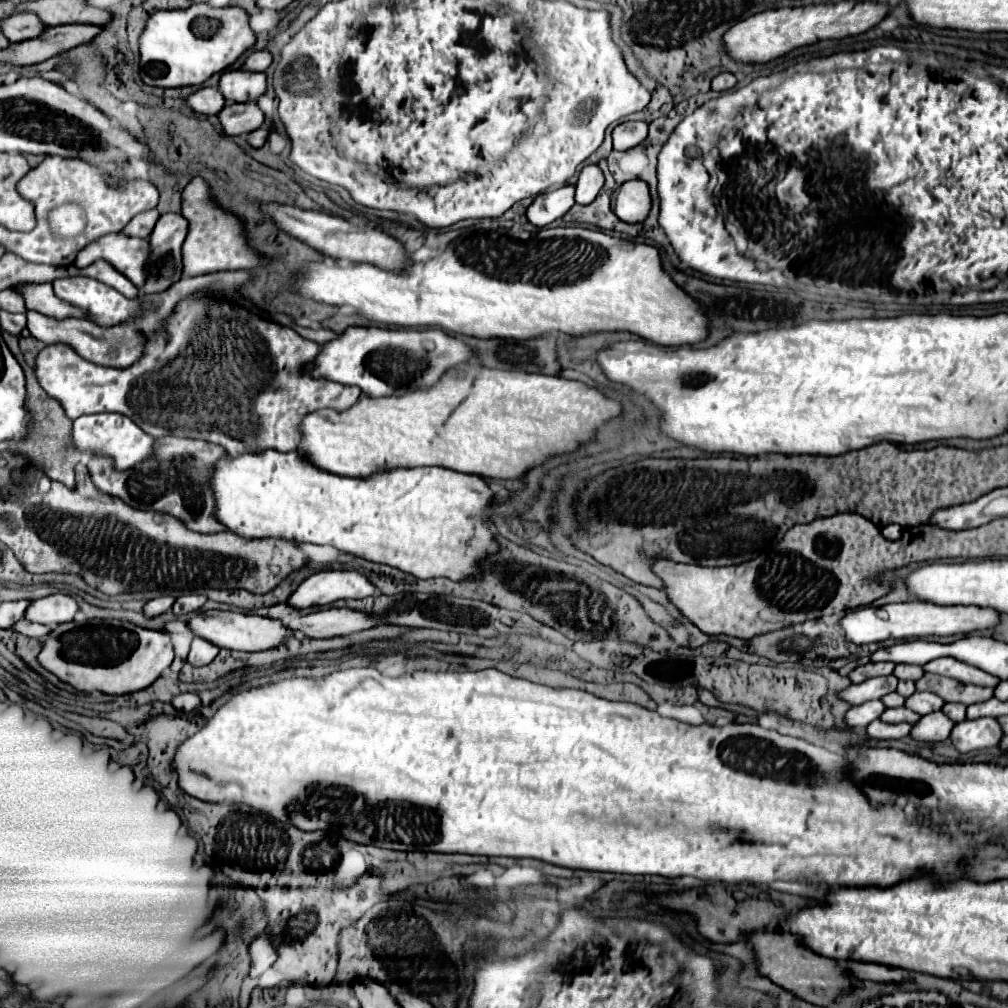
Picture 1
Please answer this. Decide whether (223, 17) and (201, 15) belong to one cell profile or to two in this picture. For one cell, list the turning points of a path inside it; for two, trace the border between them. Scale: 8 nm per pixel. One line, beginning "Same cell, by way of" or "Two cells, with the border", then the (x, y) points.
Same cell, by way of (201, 12)

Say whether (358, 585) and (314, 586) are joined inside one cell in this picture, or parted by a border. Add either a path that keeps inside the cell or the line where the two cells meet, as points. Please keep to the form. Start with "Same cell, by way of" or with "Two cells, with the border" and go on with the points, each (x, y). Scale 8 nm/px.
Same cell, by way of (352, 577)

